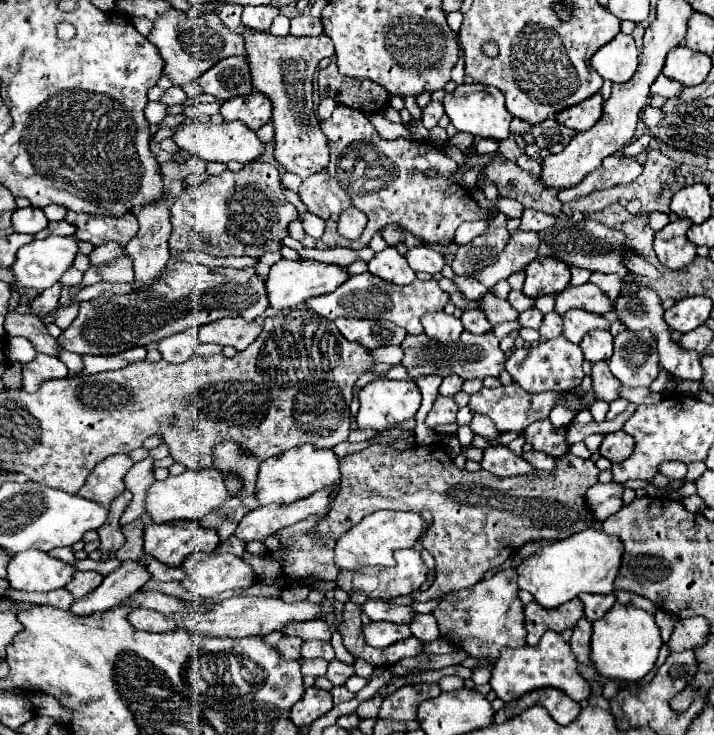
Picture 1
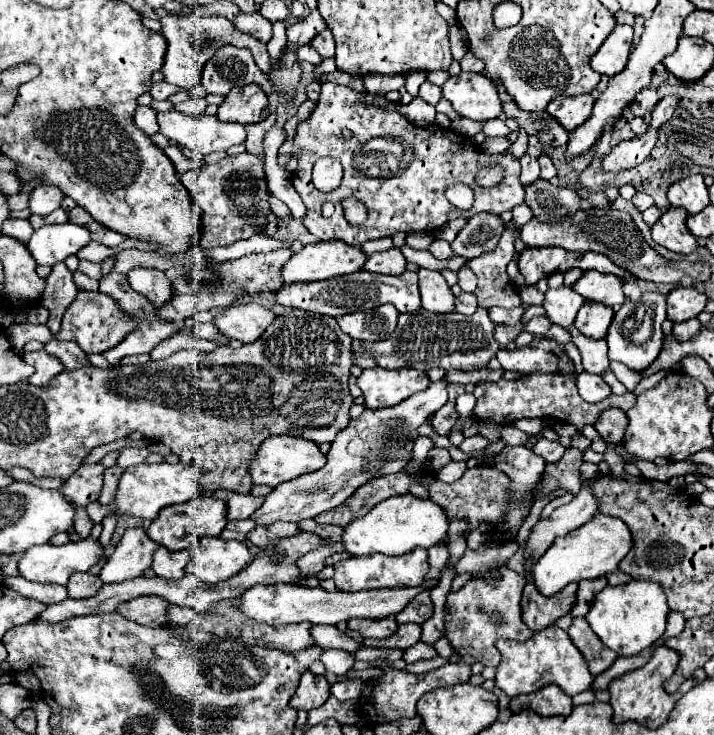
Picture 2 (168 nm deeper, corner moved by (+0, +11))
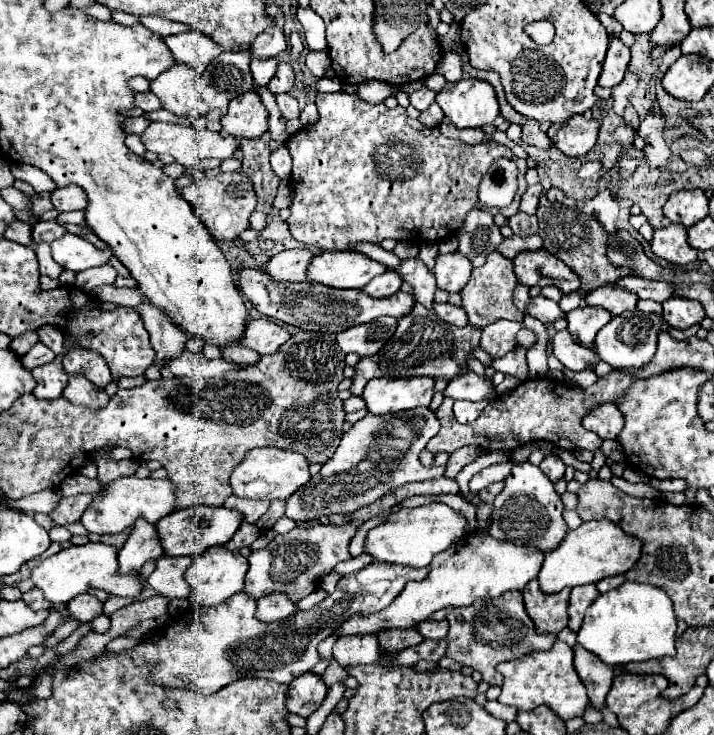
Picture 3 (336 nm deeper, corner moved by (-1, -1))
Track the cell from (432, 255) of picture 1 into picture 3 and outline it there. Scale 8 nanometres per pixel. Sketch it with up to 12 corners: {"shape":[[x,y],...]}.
{"shape":[[458,252],[436,256],[438,288],[462,290],[472,272]]}

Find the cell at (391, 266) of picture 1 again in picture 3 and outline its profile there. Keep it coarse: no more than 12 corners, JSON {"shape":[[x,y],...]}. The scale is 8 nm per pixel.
{"shape":[[396,270],[372,278],[364,292],[374,298],[396,294],[402,276]]}

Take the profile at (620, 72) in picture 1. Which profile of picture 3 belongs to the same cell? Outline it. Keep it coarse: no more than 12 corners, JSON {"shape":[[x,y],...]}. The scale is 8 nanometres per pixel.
{"shape":[[612,38],[598,84],[614,88],[624,80],[630,48]]}

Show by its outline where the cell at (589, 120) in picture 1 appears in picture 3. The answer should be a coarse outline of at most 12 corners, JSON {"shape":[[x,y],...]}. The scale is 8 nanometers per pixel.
{"shape":[[582,114],[552,124],[548,136],[568,156],[584,156],[600,124]]}

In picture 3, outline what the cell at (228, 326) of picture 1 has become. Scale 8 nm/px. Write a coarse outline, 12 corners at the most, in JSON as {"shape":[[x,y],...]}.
{"shape":[[268,318],[248,320],[236,346],[274,354],[290,332]]}

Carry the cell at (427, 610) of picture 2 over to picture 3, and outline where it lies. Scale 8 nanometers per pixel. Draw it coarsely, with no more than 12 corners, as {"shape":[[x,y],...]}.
{"shape":[[448,620],[416,624],[424,638],[438,640],[448,634]]}

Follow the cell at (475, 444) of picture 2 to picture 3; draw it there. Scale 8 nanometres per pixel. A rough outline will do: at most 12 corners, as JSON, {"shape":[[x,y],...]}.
{"shape":[[430,408],[370,416],[288,500],[294,522],[352,514],[444,475],[418,454]]}

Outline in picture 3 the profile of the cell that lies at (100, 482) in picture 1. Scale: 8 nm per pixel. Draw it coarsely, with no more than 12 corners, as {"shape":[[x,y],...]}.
{"shape":[[94,494],[62,498],[50,518],[60,526],[82,518]]}

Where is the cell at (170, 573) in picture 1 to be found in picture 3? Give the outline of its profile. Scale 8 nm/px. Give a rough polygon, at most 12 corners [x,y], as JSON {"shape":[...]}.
{"shape":[[160,556],[148,584],[166,598],[186,598],[190,556]]}

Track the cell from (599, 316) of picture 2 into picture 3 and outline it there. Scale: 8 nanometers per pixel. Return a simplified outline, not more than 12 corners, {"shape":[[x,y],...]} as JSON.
{"shape":[[580,306],[566,314],[568,330],[586,348],[612,320],[604,308]]}

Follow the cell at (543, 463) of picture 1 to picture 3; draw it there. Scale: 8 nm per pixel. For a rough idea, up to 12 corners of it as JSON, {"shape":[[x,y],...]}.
{"shape":[[554,454],[544,456],[540,470],[558,482],[564,476],[564,462]]}

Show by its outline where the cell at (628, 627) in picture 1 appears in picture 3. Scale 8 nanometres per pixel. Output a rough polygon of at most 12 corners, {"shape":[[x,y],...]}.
{"shape":[[624,582],[578,642],[616,666],[674,654],[666,592]]}

